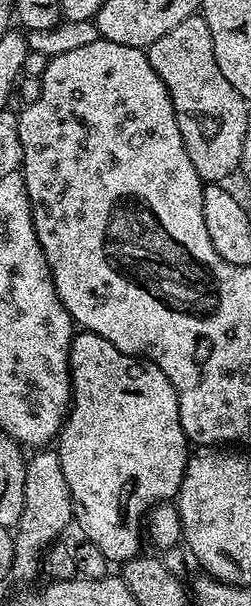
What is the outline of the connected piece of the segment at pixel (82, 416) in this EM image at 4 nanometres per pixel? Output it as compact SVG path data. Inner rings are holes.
M80 331L71 342L71 407L63 431L57 437L57 451L61 458L61 470L65 470L65 482L69 482L73 520L76 525L80 524L83 527L83 532L87 535L84 537L90 543L95 544L101 550L101 554L105 554L108 562L115 562L115 560L122 562L140 555L142 548L139 547L142 546L143 540L145 544L145 521L152 508L174 501L178 497L189 455L189 441L181 426L179 403L177 394L173 390L173 382L169 382L169 378L165 378L163 371L153 361L144 360L141 356L125 354L121 350L117 350L117 346L113 346L113 342L92 332Z

